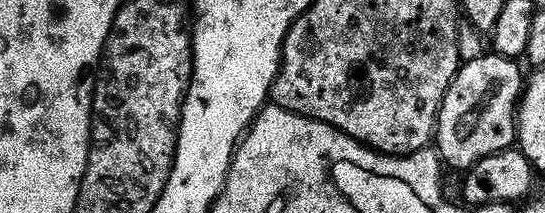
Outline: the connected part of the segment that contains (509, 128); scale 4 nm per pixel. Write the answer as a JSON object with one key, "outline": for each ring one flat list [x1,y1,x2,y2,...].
{"outline":[[483,53,459,66,444,93,438,120,434,123,432,143,447,168,471,167,480,157,488,157,515,142,516,112,524,86,524,71,522,75,518,65,503,55]]}

